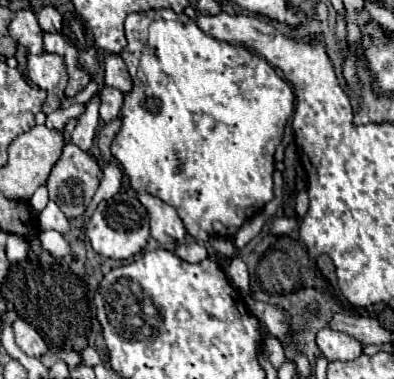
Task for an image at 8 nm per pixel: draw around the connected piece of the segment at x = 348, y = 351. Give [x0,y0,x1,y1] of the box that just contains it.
[317,326,363,362]

